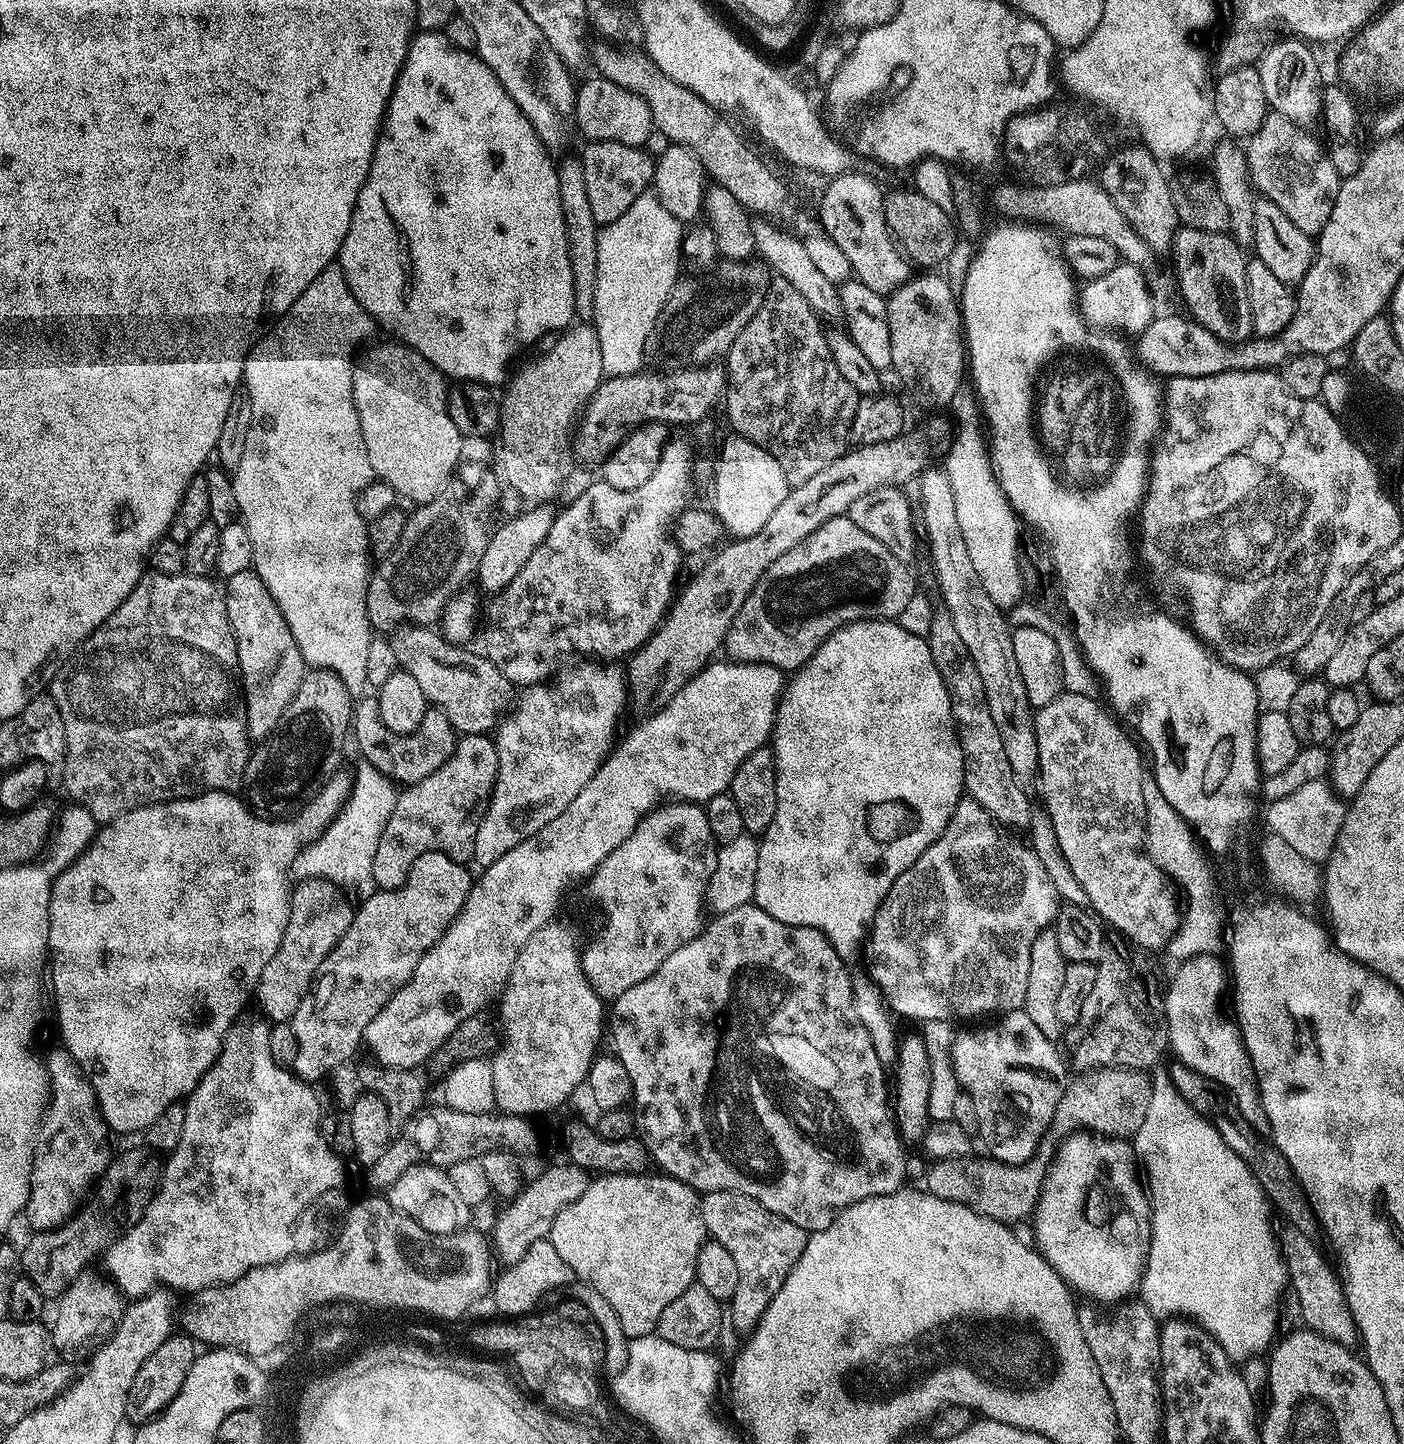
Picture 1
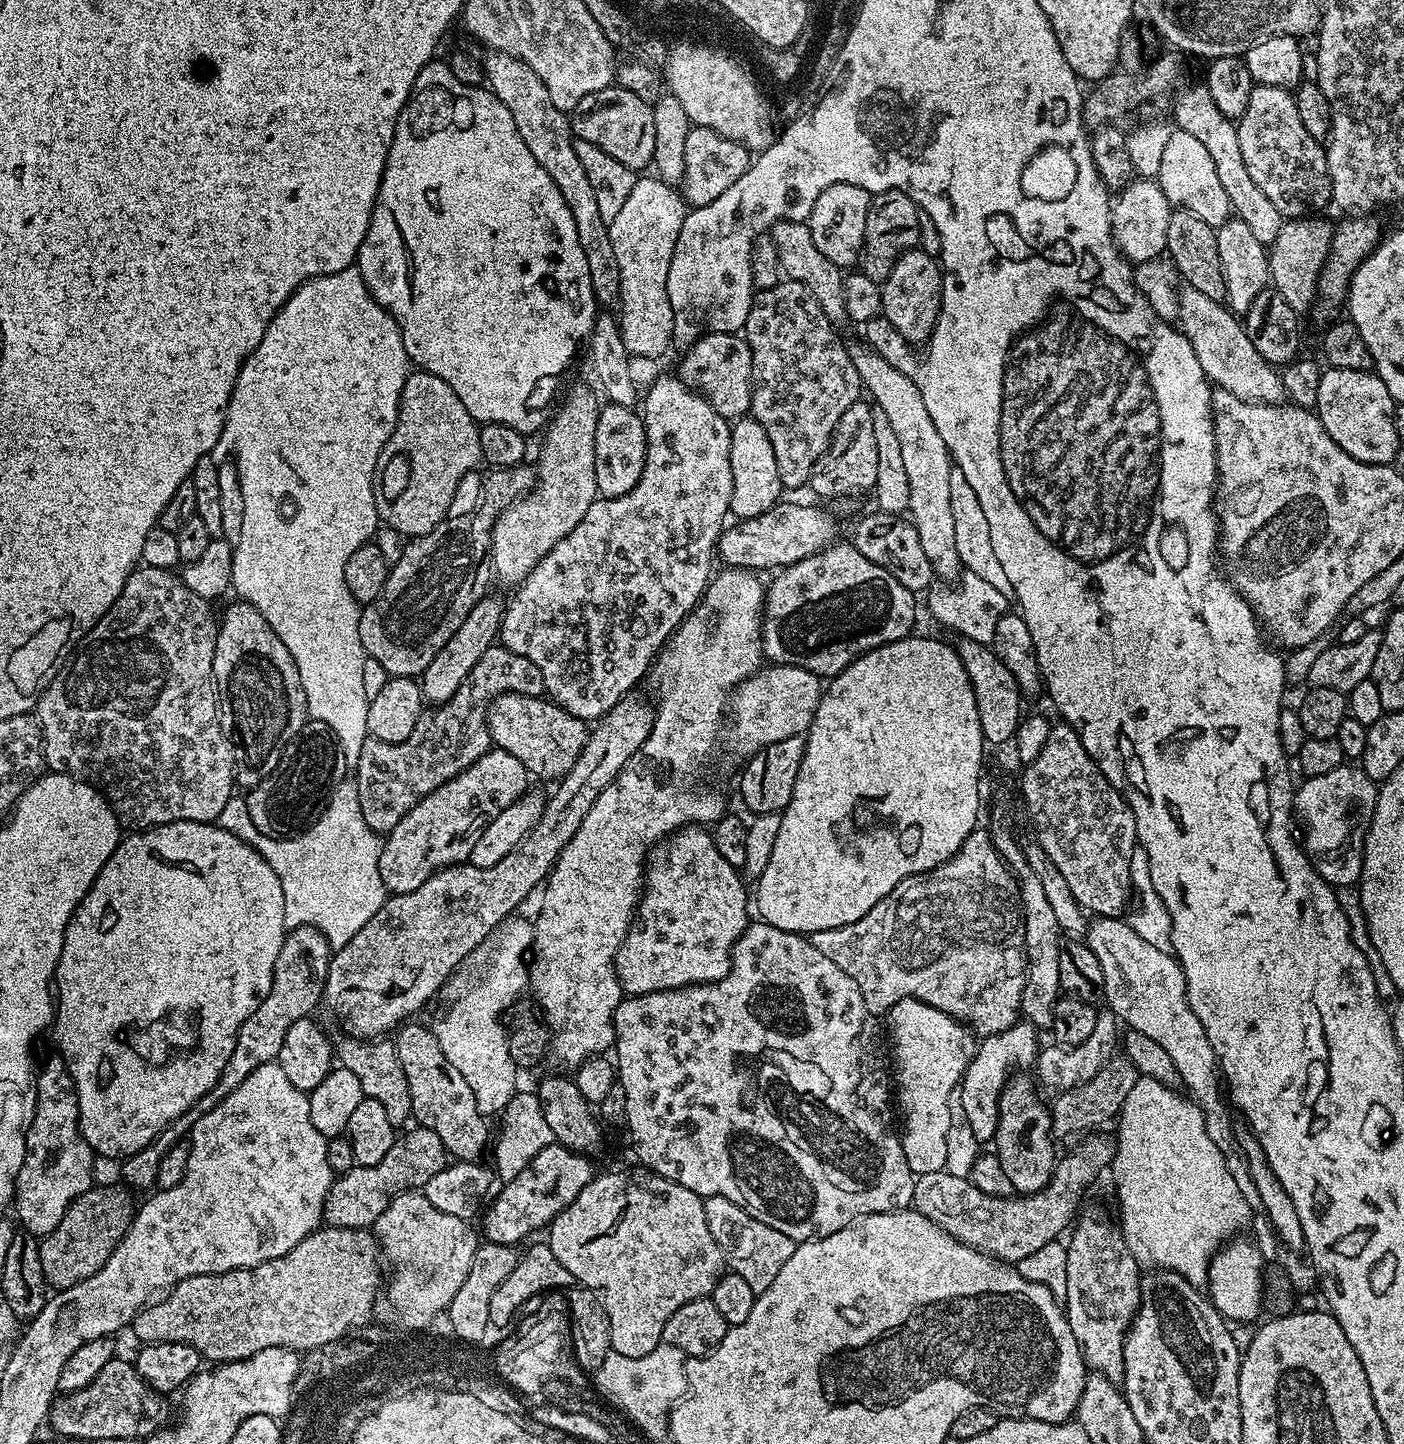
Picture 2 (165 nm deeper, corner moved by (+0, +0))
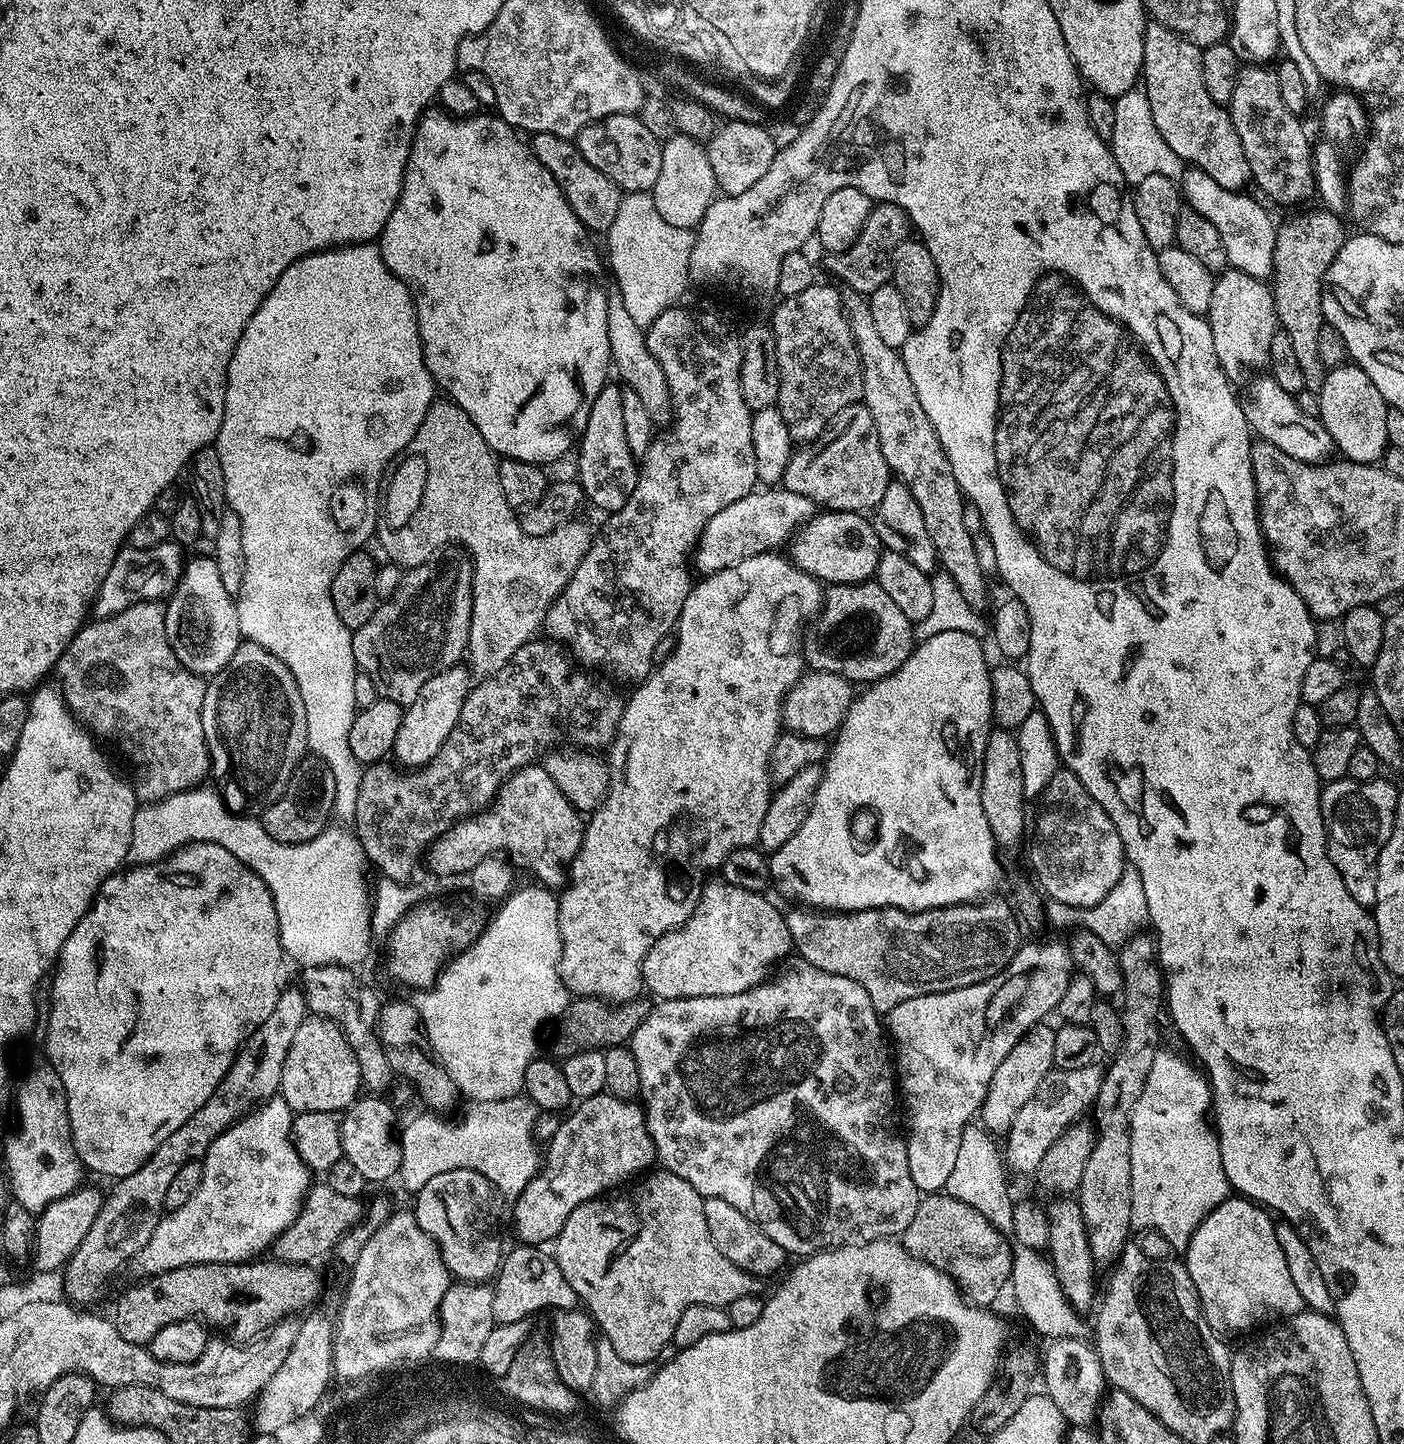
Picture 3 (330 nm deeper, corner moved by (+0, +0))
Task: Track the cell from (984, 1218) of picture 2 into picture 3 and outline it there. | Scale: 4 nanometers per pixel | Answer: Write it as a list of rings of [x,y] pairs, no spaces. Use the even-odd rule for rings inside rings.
[[[928,1194],[921,1199],[918,1214],[914,1214],[902,1233],[902,1243],[910,1255],[952,1277],[971,1303],[992,1306],[1011,1278],[1014,1248],[1004,1241],[1004,1236],[974,1206],[947,1194]]]

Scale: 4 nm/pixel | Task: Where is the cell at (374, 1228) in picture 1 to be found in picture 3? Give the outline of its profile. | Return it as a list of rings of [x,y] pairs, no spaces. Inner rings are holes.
[[[257,1258],[243,1264],[182,1266],[130,1285],[116,1304],[114,1323],[127,1342],[145,1346],[162,1326],[197,1318],[213,1329],[229,1328],[241,1336],[241,1341],[248,1342],[267,1333],[284,1317],[295,1317],[315,1305],[312,1303],[320,1296],[320,1276],[314,1269],[312,1264],[285,1264],[275,1258]]]

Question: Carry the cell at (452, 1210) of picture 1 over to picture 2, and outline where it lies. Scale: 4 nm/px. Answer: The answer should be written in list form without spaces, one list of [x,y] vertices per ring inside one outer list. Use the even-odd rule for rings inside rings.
[[[413,1190],[403,1192],[394,1198],[394,1202],[390,1202],[390,1206],[386,1206],[386,1210],[382,1210],[382,1214],[377,1218],[374,1225],[374,1235],[378,1241],[378,1247],[382,1253],[383,1259],[392,1263],[392,1281],[387,1281],[386,1296],[388,1292],[388,1304],[390,1316],[400,1316],[400,1326],[404,1330],[409,1328],[424,1328],[436,1315],[447,1313],[450,1302],[454,1298],[454,1294],[458,1294],[458,1286],[462,1286],[462,1282],[466,1282],[466,1274],[470,1274],[470,1266],[474,1262],[474,1254],[478,1247],[478,1232],[472,1229],[473,1225],[469,1221],[462,1218],[454,1218],[454,1214],[442,1214],[442,1210],[438,1210],[438,1206],[434,1206],[434,1202],[430,1202],[430,1198],[426,1198],[423,1191]]]

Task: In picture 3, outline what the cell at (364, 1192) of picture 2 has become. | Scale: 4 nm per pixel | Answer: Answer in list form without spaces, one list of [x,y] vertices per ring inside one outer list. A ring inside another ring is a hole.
[[[327,1182],[313,1183],[308,1193],[304,1196],[304,1204],[300,1207],[300,1213],[290,1226],[276,1239],[270,1252],[275,1259],[283,1260],[285,1264],[312,1264],[319,1256],[324,1256],[335,1249],[347,1232],[358,1221],[364,1219],[366,1204],[363,1199],[346,1194],[338,1194],[330,1190]]]

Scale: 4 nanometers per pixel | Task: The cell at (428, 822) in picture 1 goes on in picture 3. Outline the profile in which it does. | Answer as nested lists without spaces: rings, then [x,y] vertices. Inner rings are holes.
[[[532,763],[519,768],[504,784],[498,793],[498,799],[483,812],[475,816],[456,821],[426,853],[426,864],[429,864],[440,876],[460,876],[471,873],[478,862],[487,856],[503,854],[517,869],[525,868],[532,876],[537,876],[539,883],[549,890],[560,890],[570,879],[572,860],[578,854],[584,837],[586,820],[581,811],[567,800],[566,794],[558,788],[558,782],[546,774],[539,763]]]

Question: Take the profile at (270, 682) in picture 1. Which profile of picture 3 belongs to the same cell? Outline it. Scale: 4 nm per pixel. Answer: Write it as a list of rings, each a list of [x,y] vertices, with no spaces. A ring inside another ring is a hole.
[[[241,642],[234,654],[234,658],[230,658],[228,665],[207,681],[204,690],[204,701],[202,702],[202,730],[206,734],[206,742],[208,743],[210,776],[211,779],[216,779],[214,787],[219,792],[220,797],[224,799],[224,805],[227,806],[228,811],[237,814],[260,814],[263,813],[265,808],[269,808],[271,804],[278,802],[282,798],[282,794],[286,790],[294,770],[309,751],[306,706],[302,702],[302,694],[298,690],[298,682],[294,682],[294,674],[290,674],[288,667],[274,654],[270,654],[270,650],[266,650],[262,646],[251,642]]]

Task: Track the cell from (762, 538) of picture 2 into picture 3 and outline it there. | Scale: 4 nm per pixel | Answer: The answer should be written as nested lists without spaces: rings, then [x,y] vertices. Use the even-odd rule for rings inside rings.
[[[824,510],[797,530],[787,545],[786,552],[792,563],[819,580],[821,585],[862,584],[875,577],[882,545],[875,523],[867,515]]]

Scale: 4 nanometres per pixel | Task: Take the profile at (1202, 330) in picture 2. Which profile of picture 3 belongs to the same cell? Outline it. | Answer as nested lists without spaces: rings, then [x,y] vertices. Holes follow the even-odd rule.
[[[1257,375],[1248,386],[1248,400],[1246,396],[1243,401],[1244,413],[1248,419],[1248,427],[1259,439],[1278,446],[1282,454],[1290,454],[1290,458],[1298,458],[1298,462],[1307,464],[1325,463],[1331,457],[1328,455],[1333,455],[1334,445],[1326,426],[1319,418],[1304,414],[1299,409],[1296,397],[1286,394],[1286,390],[1282,390],[1282,386],[1278,386],[1271,375]]]

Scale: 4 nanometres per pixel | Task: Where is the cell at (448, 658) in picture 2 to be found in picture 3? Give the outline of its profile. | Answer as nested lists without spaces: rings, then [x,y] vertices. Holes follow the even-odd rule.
[[[464,666],[442,670],[436,676],[431,676],[426,686],[418,690],[418,698],[414,698],[414,702],[404,708],[402,726],[398,726],[398,738],[394,738],[392,747],[392,756],[401,769],[422,768],[432,761],[438,750],[442,750],[446,738],[450,738],[450,730],[454,730],[462,714],[462,706],[468,697],[468,676],[470,677],[469,669]]]

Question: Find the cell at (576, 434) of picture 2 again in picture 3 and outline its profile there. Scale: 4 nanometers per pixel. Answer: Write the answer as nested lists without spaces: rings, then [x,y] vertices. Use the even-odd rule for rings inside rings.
[[[447,398],[432,401],[426,418],[422,418],[422,426],[418,426],[414,438],[405,446],[390,475],[383,481],[375,535],[378,540],[380,536],[380,544],[388,555],[385,557],[404,570],[428,563],[455,540],[465,548],[461,549],[472,562],[472,621],[466,664],[480,678],[501,672],[517,650],[543,629],[550,606],[560,597],[582,558],[586,558],[594,539],[594,532],[580,518],[569,520],[545,536],[523,532],[517,513],[506,502],[502,486],[498,486],[496,453],[486,438],[478,434],[478,426],[470,422],[470,414]]]

